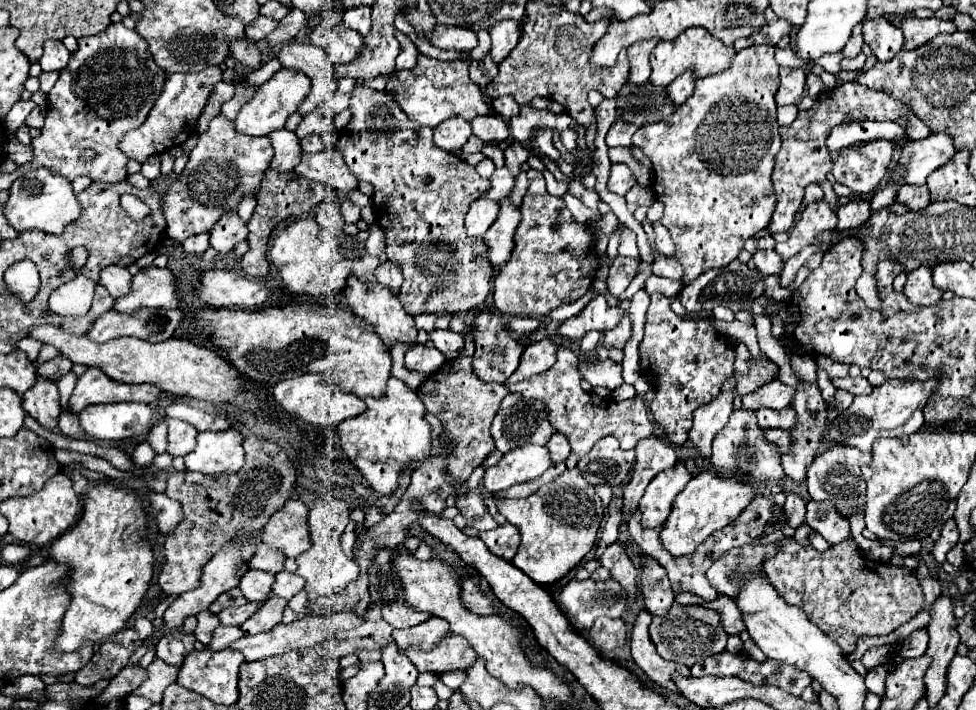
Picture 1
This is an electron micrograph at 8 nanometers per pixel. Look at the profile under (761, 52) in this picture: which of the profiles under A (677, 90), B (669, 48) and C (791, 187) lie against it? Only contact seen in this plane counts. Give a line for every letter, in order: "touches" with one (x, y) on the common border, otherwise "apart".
A: touches (689, 94)
B: touches (718, 72)
C: touches (771, 180)

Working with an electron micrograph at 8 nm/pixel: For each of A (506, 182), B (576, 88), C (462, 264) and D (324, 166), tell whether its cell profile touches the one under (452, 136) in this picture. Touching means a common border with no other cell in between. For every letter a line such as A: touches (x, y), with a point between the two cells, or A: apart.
A: apart
B: apart
C: touches (437, 146)
D: apart

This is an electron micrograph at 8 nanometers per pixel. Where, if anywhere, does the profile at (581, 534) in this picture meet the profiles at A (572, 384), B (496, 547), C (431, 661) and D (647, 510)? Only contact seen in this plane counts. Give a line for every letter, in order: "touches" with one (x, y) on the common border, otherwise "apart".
A: touches (535, 490)
B: touches (520, 538)
C: apart
D: apart

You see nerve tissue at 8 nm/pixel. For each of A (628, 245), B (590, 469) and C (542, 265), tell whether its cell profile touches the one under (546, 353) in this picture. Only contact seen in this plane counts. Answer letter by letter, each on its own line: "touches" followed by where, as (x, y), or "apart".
A: apart
B: apart
C: apart

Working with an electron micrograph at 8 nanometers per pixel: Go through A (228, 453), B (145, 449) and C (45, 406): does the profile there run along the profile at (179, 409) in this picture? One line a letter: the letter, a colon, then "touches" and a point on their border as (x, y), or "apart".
A: touches (214, 430)
B: apart
C: apart

